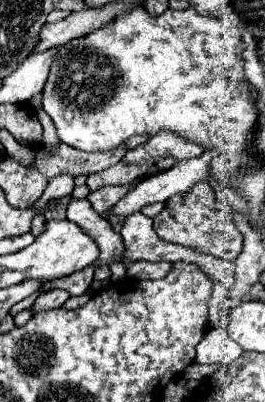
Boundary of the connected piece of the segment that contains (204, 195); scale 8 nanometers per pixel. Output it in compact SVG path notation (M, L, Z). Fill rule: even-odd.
M195 183L195 187L191 187L187 193L179 193L167 199L165 209L155 217L153 227L155 233L165 241L191 247L199 253L209 253L225 261L235 261L243 245L243 235L233 223L231 205L227 201L217 201L209 183Z

